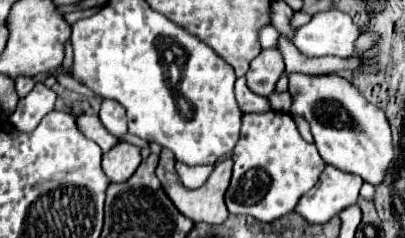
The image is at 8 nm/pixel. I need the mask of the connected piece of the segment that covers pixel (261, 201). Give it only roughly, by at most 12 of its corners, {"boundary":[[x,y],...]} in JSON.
{"boundary":[[244,114],[230,214],[294,212],[326,168],[290,114]]}

